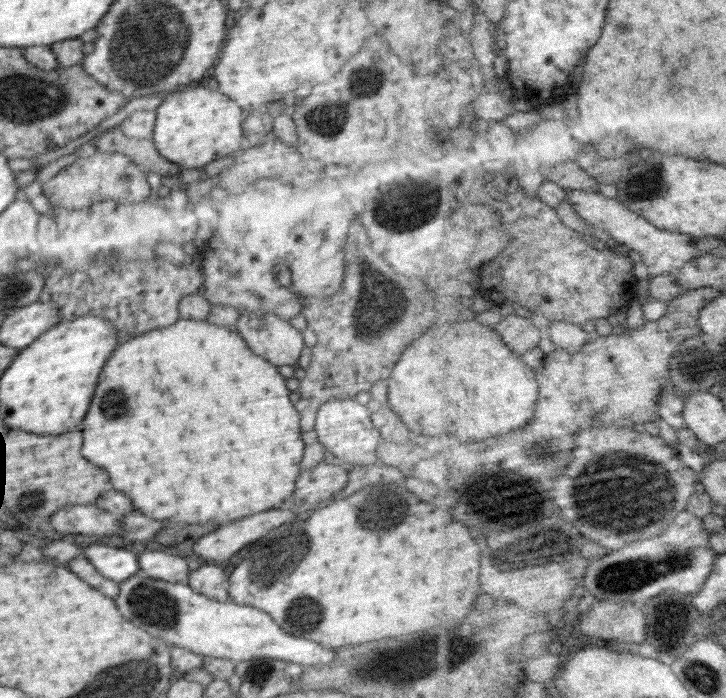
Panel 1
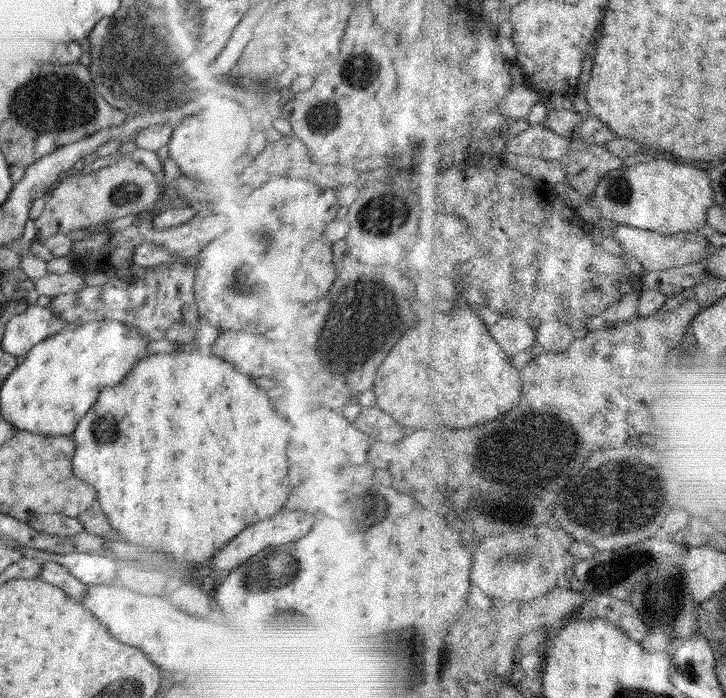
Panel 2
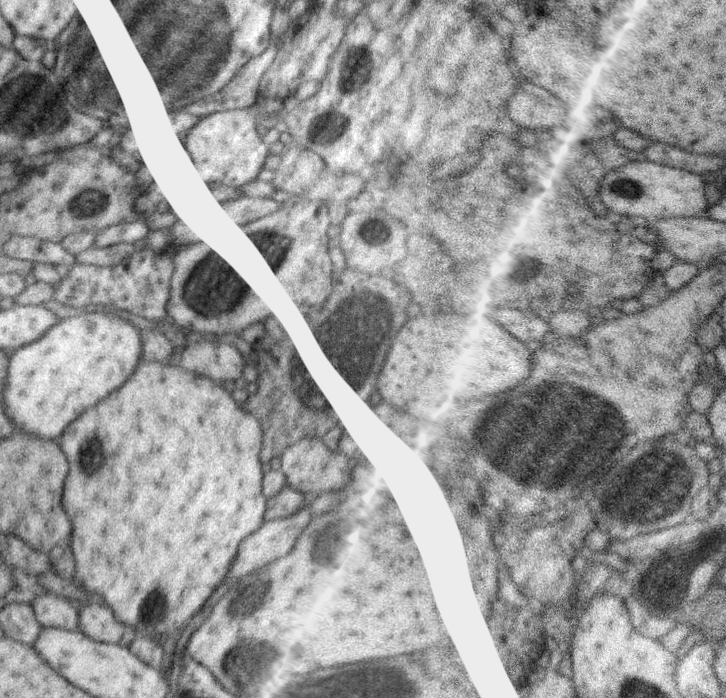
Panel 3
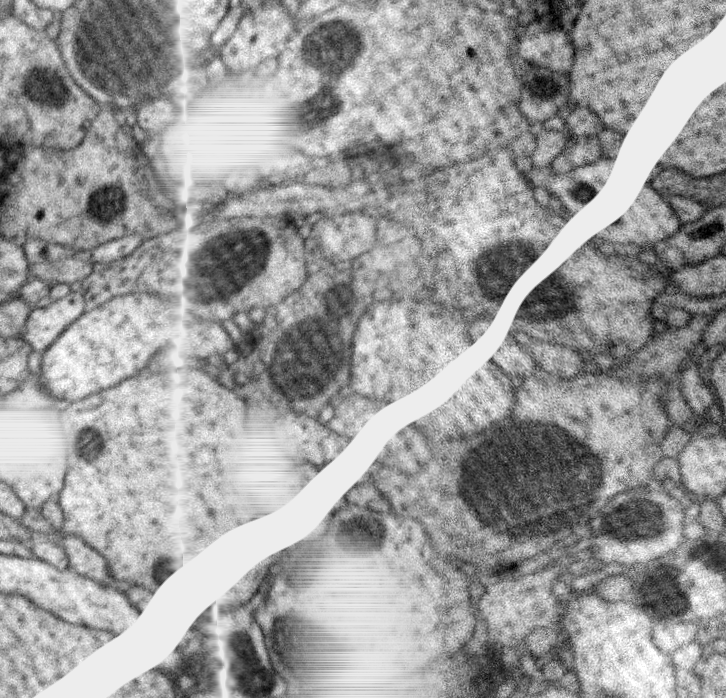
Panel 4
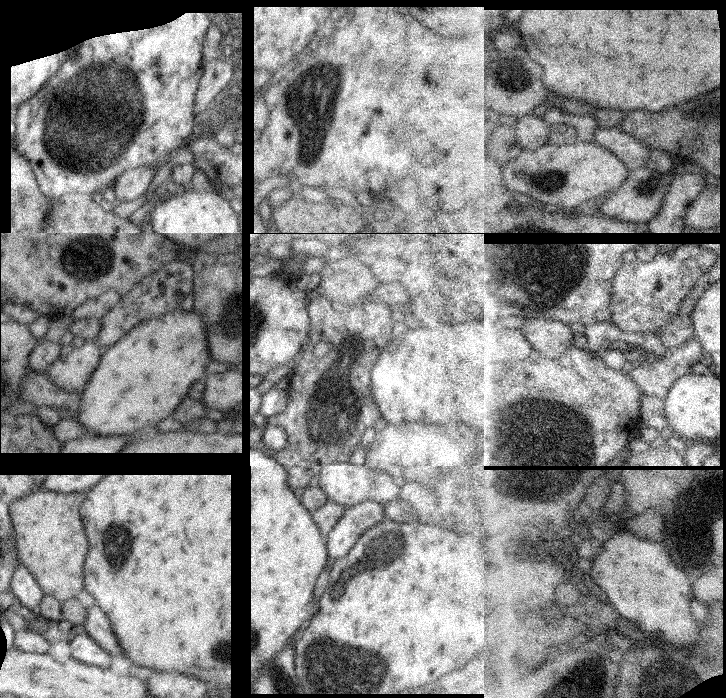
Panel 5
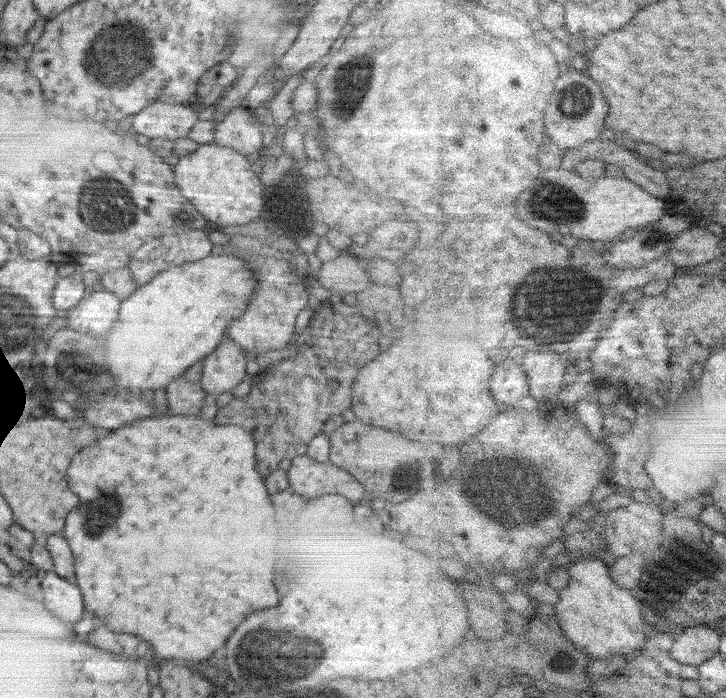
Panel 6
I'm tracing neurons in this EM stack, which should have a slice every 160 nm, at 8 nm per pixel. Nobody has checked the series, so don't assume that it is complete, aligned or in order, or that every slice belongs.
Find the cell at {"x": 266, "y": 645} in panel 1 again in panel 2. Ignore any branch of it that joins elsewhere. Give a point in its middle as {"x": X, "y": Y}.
{"x": 181, "y": 645}

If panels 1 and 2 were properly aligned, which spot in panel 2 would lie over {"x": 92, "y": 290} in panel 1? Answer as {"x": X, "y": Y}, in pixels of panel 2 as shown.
{"x": 84, "y": 300}

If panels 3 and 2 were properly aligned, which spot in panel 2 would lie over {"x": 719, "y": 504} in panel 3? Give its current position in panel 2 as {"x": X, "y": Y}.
{"x": 695, "y": 518}

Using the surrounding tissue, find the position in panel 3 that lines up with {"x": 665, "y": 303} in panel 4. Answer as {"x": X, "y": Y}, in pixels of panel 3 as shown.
{"x": 673, "y": 267}

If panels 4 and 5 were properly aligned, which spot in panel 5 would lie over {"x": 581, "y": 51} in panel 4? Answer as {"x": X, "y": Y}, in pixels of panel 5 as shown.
{"x": 541, "y": 32}

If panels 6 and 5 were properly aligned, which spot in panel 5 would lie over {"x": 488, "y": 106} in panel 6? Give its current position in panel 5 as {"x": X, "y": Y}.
{"x": 451, "y": 109}

